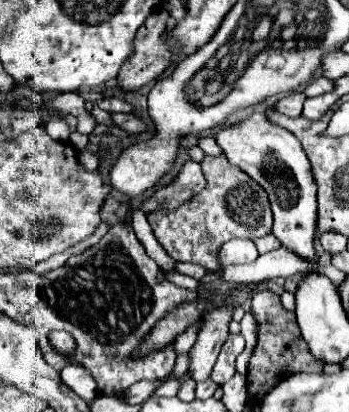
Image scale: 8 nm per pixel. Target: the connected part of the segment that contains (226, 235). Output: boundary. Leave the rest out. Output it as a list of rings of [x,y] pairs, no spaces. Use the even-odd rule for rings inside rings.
[[[205,155],[199,163],[207,179],[205,189],[195,193],[177,209],[159,209],[147,215],[157,241],[175,261],[191,261],[203,265],[207,271],[219,269],[217,253],[229,239],[257,239],[271,233],[273,215],[265,189],[249,175],[231,167],[223,155]]]

